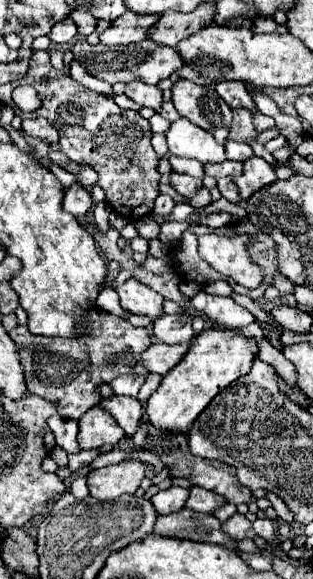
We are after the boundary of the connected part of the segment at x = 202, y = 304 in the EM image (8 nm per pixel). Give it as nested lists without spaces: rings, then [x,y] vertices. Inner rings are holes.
[[[201,290],[191,300],[191,304],[197,310],[205,312],[211,320],[215,320],[215,322],[219,322],[219,324],[223,324],[227,328],[243,328],[243,326],[255,322],[255,316],[249,310],[245,310],[239,304],[235,304],[227,296],[211,296],[211,294]]]

